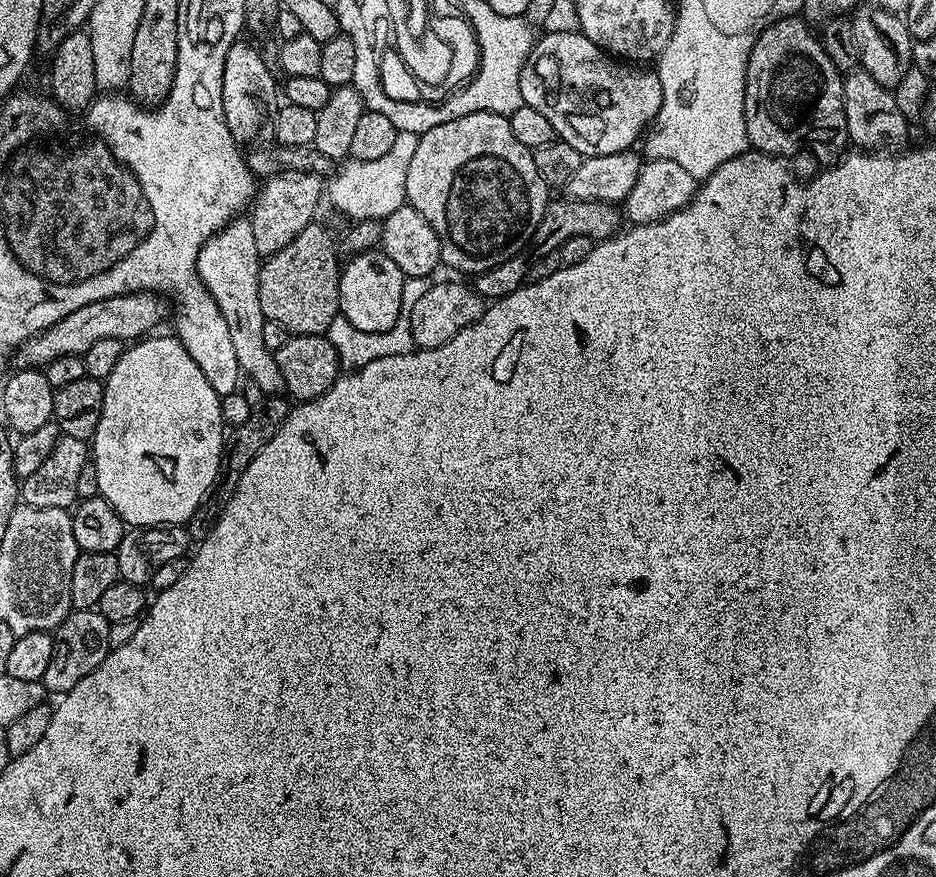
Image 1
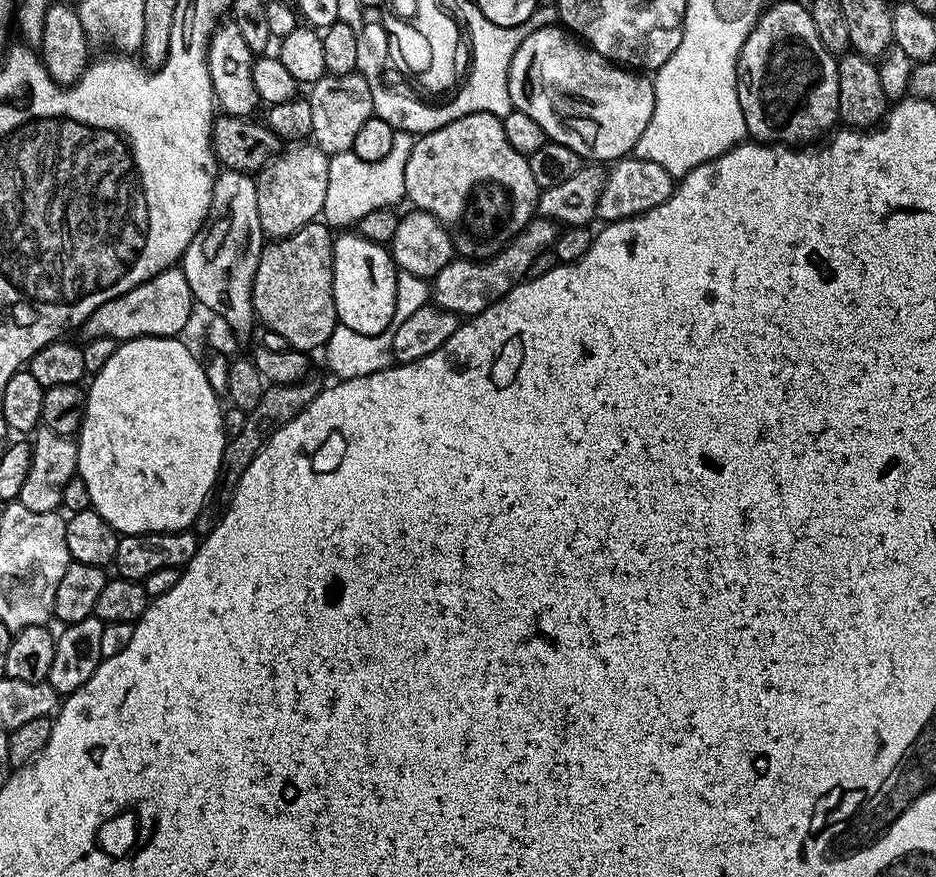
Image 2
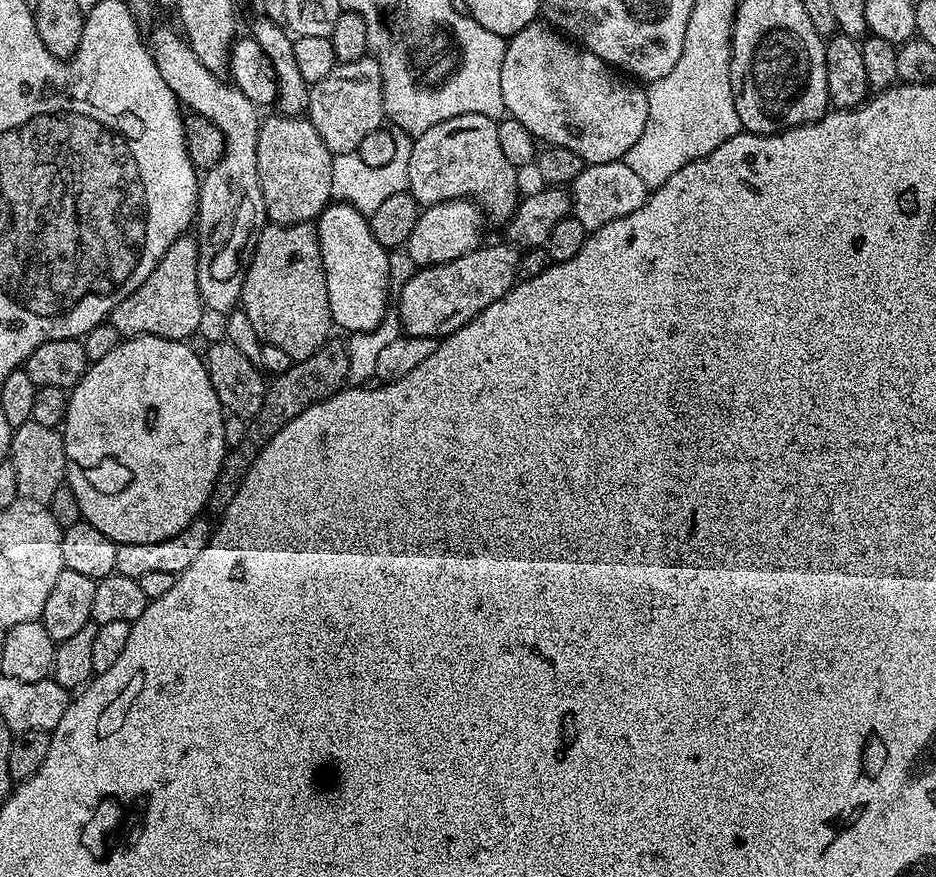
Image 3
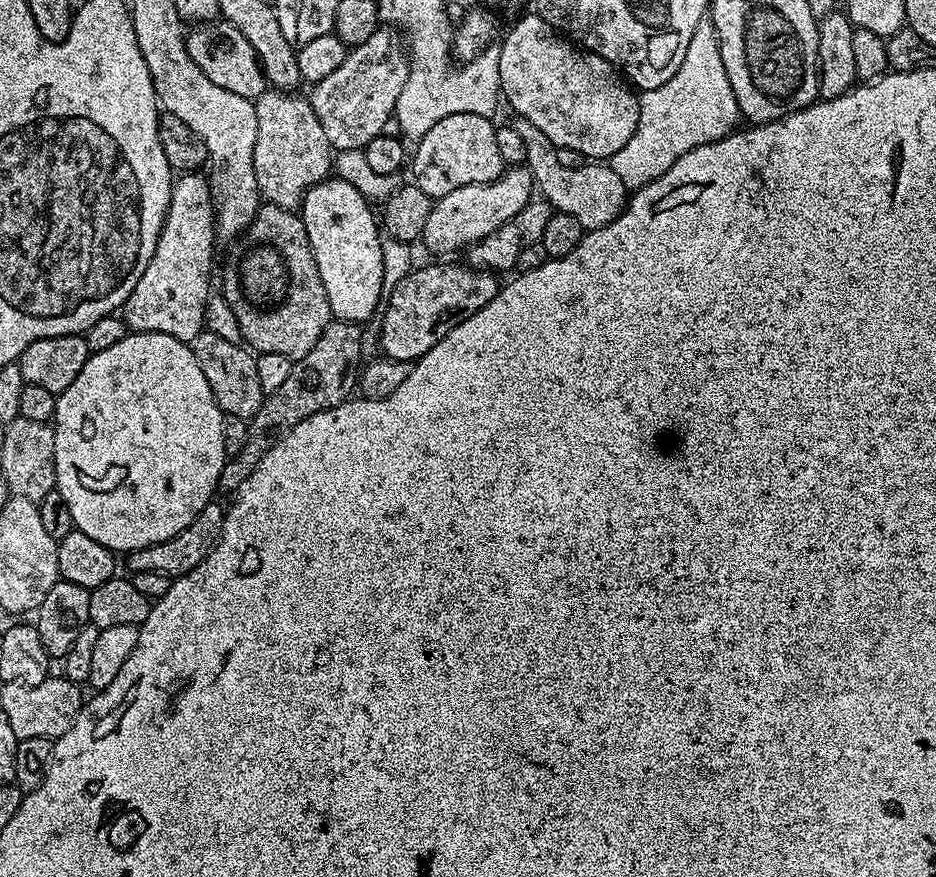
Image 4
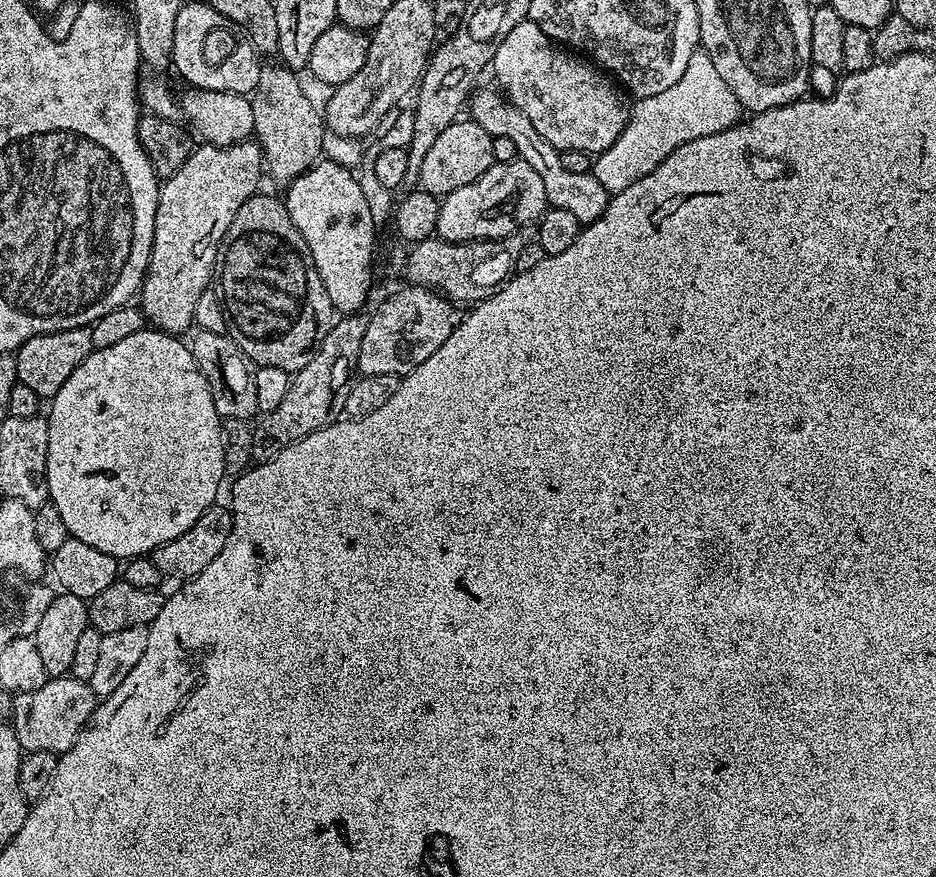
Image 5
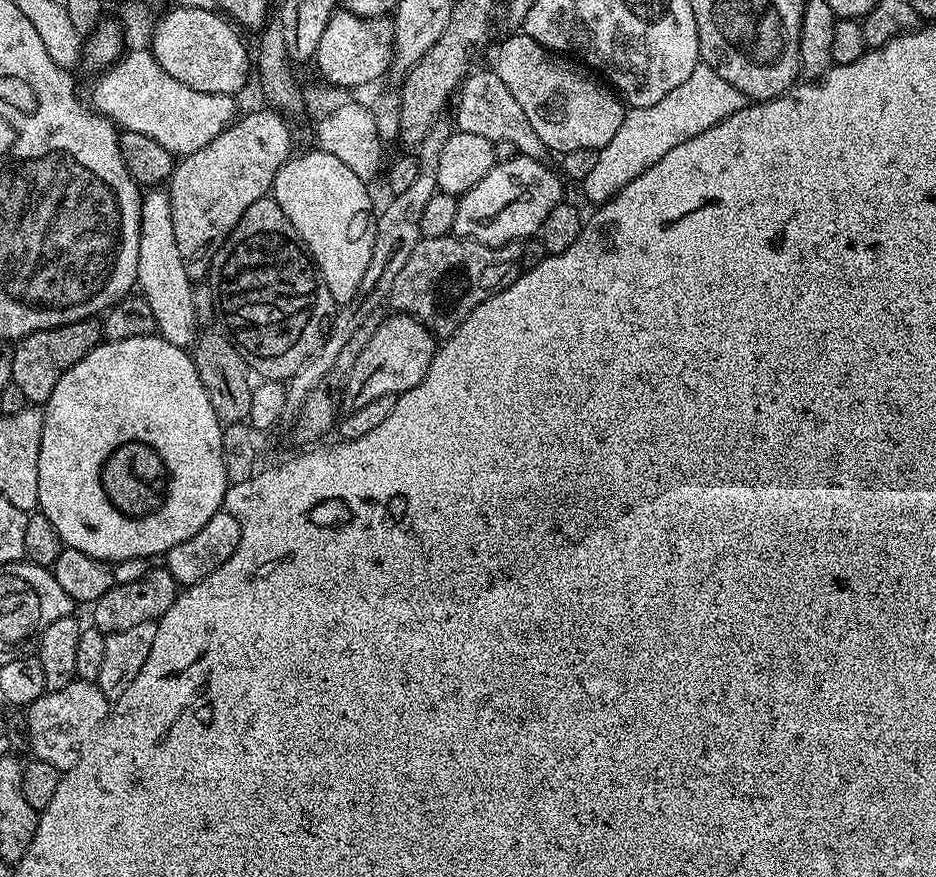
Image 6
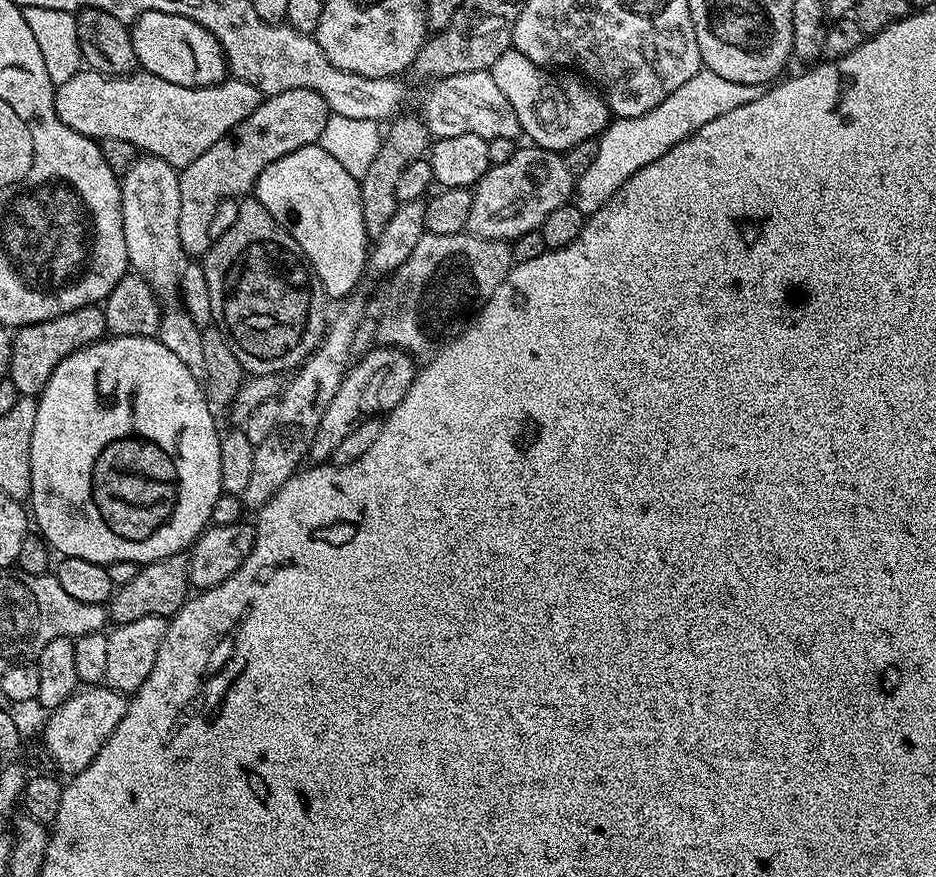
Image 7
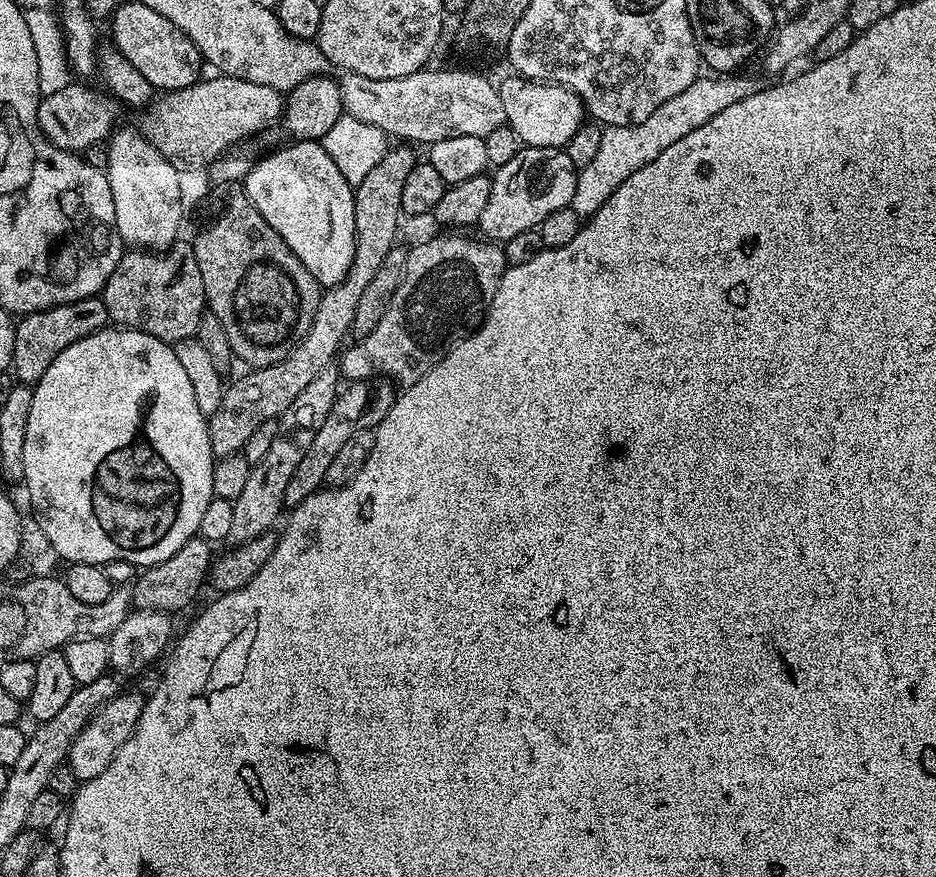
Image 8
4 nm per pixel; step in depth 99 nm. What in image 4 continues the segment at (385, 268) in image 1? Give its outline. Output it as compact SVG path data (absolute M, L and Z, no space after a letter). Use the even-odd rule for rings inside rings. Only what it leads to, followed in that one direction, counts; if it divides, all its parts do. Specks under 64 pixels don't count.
M329 178L315 184L298 209L333 317L358 325L368 322L364 320L372 315L375 317L382 304L382 228L371 207L369 199L354 186L339 178Z

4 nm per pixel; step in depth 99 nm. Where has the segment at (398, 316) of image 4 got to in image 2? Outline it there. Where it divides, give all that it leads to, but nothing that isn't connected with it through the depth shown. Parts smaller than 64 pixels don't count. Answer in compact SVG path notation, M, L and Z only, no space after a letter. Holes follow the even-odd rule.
M534 218L501 252L486 260L453 258L436 276L431 277L431 299L437 308L451 312L460 318L476 316L482 310L494 306L498 298L510 294L533 271L536 259L556 243L558 228L551 220Z

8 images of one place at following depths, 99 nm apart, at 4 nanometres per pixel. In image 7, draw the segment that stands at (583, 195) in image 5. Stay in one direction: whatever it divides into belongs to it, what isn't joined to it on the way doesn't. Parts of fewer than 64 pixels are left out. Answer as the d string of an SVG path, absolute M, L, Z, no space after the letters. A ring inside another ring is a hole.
M491 71L442 76L431 81L427 87L422 119L433 137L454 138L458 134L478 134L478 138L487 141L494 138L521 139L518 114L514 114L514 106L510 106L506 94L498 90L498 82L494 82Z

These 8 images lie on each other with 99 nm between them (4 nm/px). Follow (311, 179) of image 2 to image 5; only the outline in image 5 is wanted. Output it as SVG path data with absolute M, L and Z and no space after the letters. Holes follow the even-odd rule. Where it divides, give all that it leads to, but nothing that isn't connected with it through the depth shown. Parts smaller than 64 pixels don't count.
M265 63L258 74L258 86L250 94L255 143L264 154L267 175L272 175L281 186L291 184L324 156L325 118L321 109L312 105L307 90L296 76L299 75L283 63Z

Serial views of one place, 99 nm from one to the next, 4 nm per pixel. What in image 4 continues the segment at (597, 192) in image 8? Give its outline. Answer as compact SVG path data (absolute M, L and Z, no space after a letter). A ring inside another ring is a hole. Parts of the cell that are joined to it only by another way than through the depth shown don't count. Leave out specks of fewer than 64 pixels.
M711 23L700 24L694 30L690 46L686 46L686 58L682 58L682 66L678 66L674 78L662 82L657 88L643 89L638 99L638 126L634 134L630 134L630 142L610 157L614 174L618 174L629 190L646 186L666 174L682 154L729 136L737 127L736 120L741 119L740 107L734 98L734 90L730 90L730 78L726 78L719 40Z

